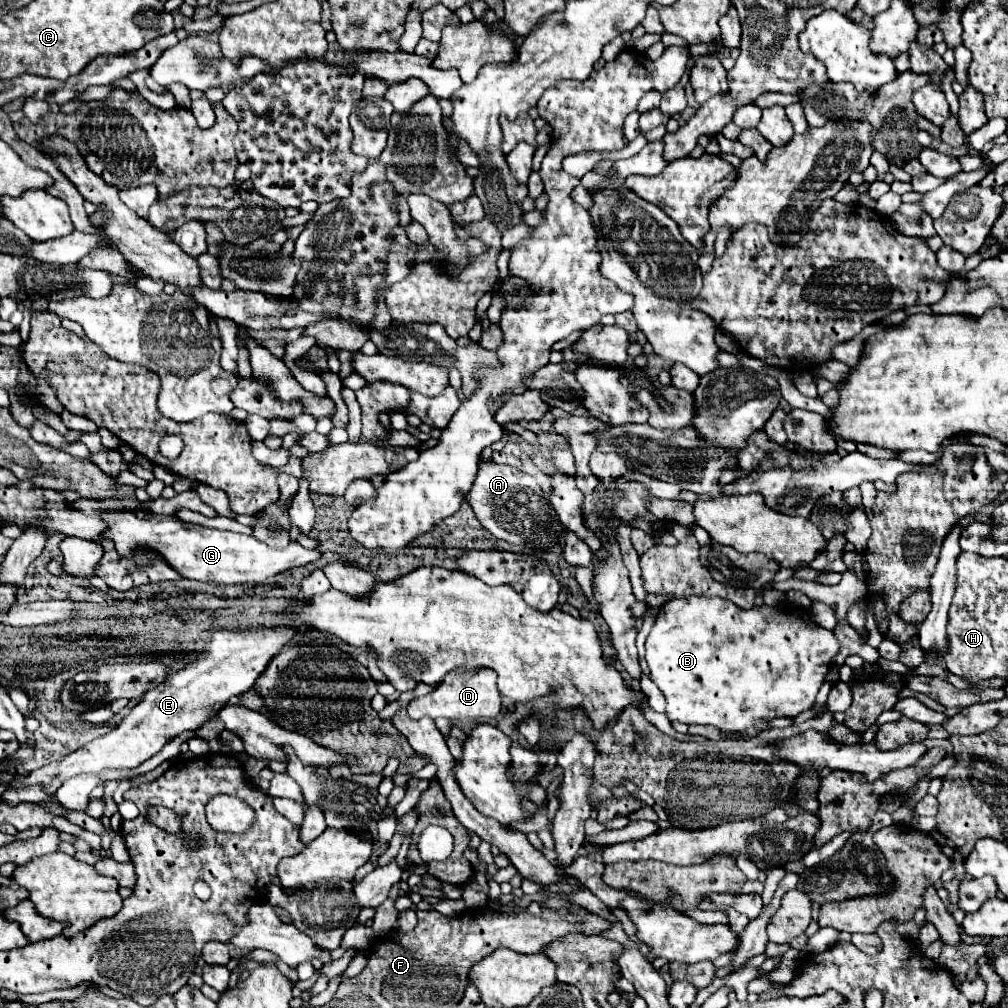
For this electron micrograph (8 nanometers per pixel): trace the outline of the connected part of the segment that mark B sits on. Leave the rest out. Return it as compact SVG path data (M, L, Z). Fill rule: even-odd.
M681 597L681 599L671 599L669 603L665 603L659 609L659 615L655 619L655 625L647 637L645 643L645 659L649 665L649 677L653 679L653 683L657 683L657 687L663 691L665 699L667 699L667 717L669 721L683 721L689 725L713 725L719 731L729 731L729 733L739 733L747 727L751 727L755 721L773 721L777 717L795 717L803 711L809 711L815 707L817 701L817 693L819 687L825 681L827 671L833 665L835 655L839 653L839 641L835 639L833 631L819 627L805 611L791 607L789 603L781 603L781 605L761 605L761 607L753 607L749 611L739 609L735 603L721 599L721 597Z

